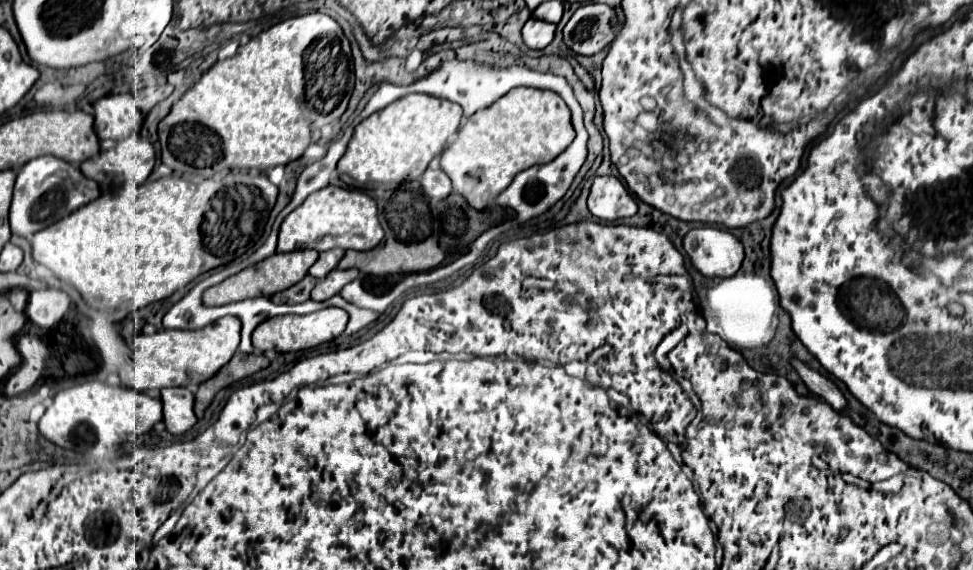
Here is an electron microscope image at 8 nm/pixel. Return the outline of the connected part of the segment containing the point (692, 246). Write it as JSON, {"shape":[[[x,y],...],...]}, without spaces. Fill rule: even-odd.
{"shape":[[[717,227],[693,229],[685,235],[683,247],[693,267],[705,277],[735,275],[743,261],[743,245],[729,231]]]}

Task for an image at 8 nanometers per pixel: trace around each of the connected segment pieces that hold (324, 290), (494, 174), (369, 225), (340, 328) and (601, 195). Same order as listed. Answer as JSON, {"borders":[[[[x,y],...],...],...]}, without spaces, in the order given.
{"borders":[[[[335,269],[325,279],[317,281],[317,285],[311,291],[311,299],[313,301],[325,301],[325,299],[333,297],[335,293],[339,293],[349,281],[353,281],[357,277],[359,277],[359,271],[357,269],[345,269],[345,271]]],[[[517,87],[491,107],[477,111],[459,129],[457,139],[441,153],[441,169],[449,175],[453,191],[483,211],[523,169],[553,161],[575,139],[571,113],[565,101],[547,89]]],[[[325,187],[311,193],[295,211],[291,211],[279,229],[279,243],[277,251],[295,251],[295,249],[315,249],[315,251],[329,251],[329,249],[355,249],[355,251],[369,251],[377,247],[383,239],[383,229],[377,217],[377,203],[369,195],[357,189],[343,189],[343,187]]],[[[327,307],[327,309],[321,309],[321,311],[305,315],[305,317],[301,317],[301,315],[271,317],[267,321],[263,321],[253,331],[253,347],[257,351],[261,351],[261,353],[265,353],[267,349],[287,353],[287,351],[301,351],[301,349],[317,347],[317,345],[321,345],[325,341],[331,341],[331,339],[339,337],[347,327],[347,319],[349,319],[349,315],[339,307]]],[[[611,175],[595,177],[587,205],[589,211],[603,221],[625,219],[637,213],[637,203],[631,197],[631,193],[617,177]]]]}

